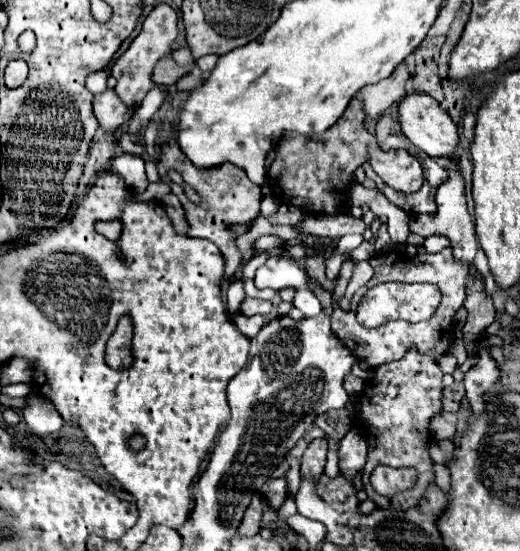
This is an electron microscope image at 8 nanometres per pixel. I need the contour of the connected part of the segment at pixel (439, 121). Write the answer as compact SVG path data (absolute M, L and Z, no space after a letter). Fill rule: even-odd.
M408 95L404 97L404 101L398 107L398 119L402 125L402 133L426 155L430 157L452 157L456 151L456 145L460 141L458 137L458 127L456 123L450 119L450 115L440 107L440 103L436 103L436 99L432 99L430 95Z

